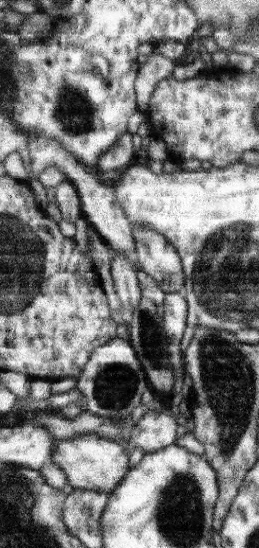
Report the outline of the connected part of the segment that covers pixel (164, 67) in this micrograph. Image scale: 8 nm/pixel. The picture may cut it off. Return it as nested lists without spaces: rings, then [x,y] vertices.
[[[153,53],[150,59],[142,65],[142,71],[137,77],[138,97],[143,110],[149,111],[151,101],[159,85],[173,76],[175,69],[179,67],[179,60],[171,59],[163,53]]]

